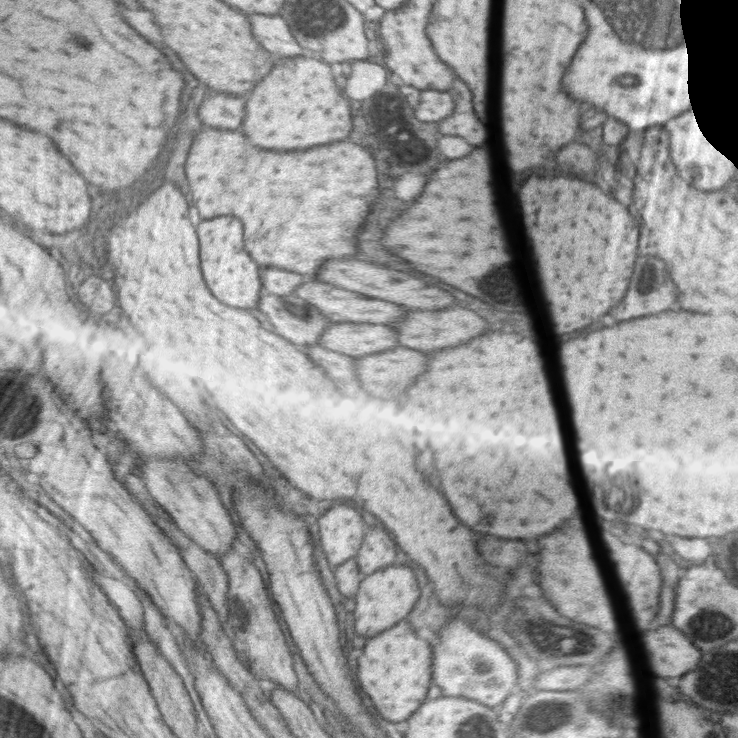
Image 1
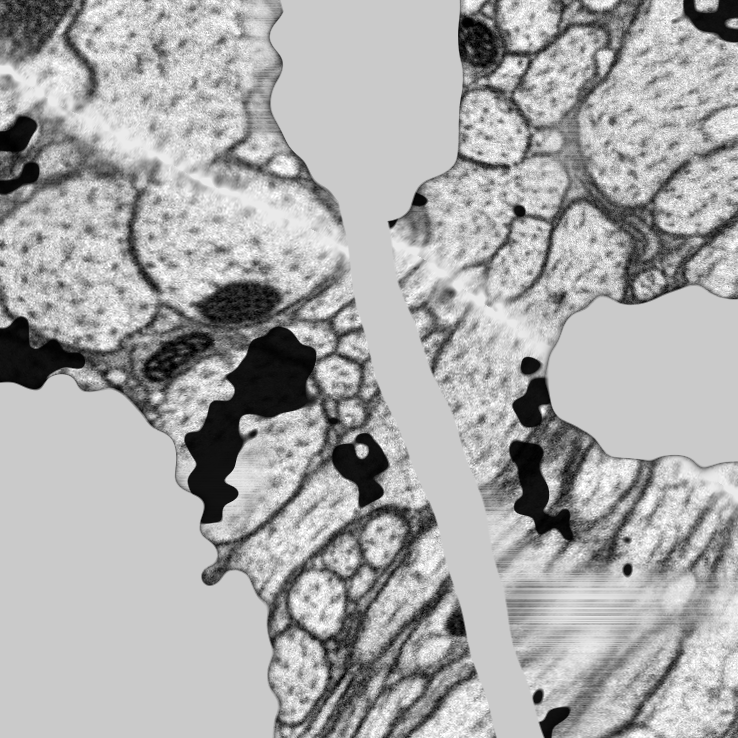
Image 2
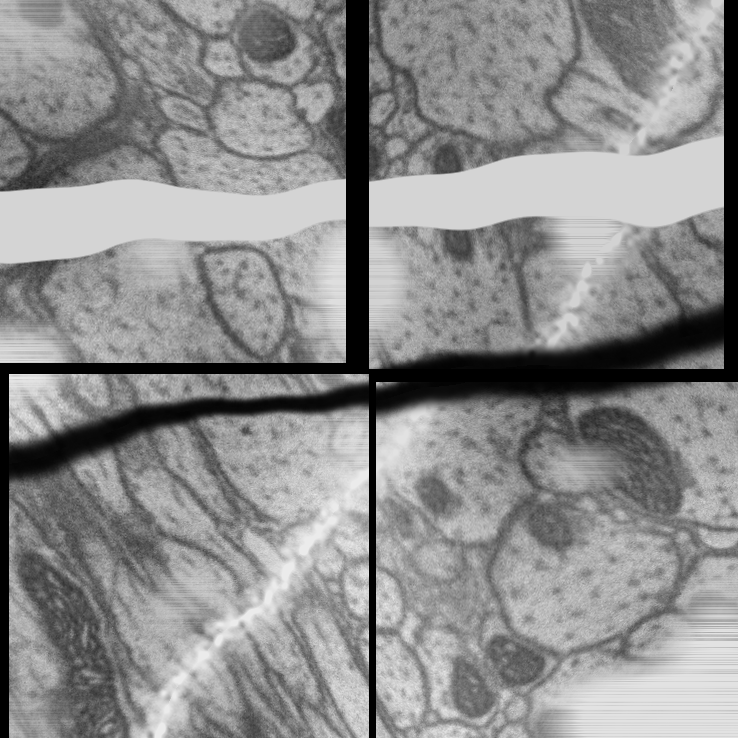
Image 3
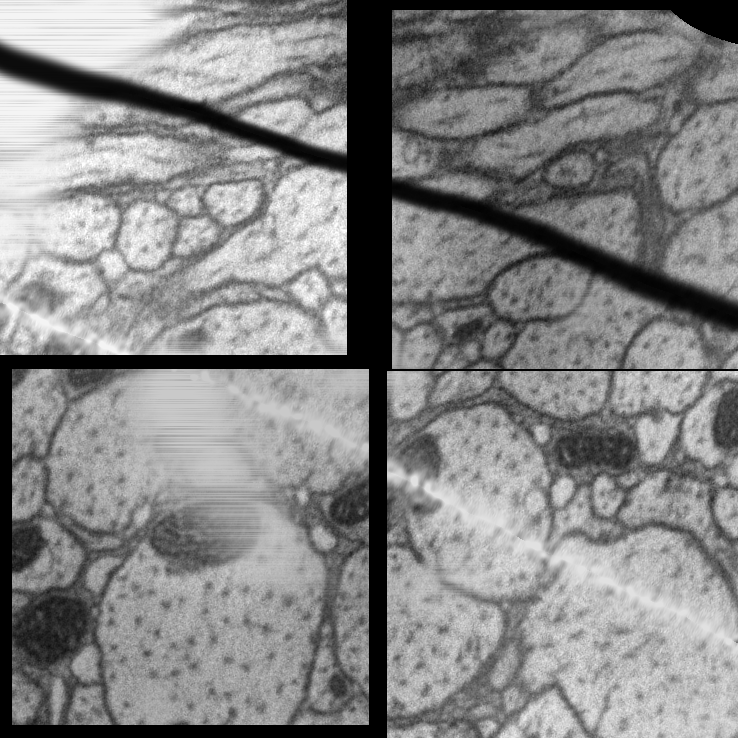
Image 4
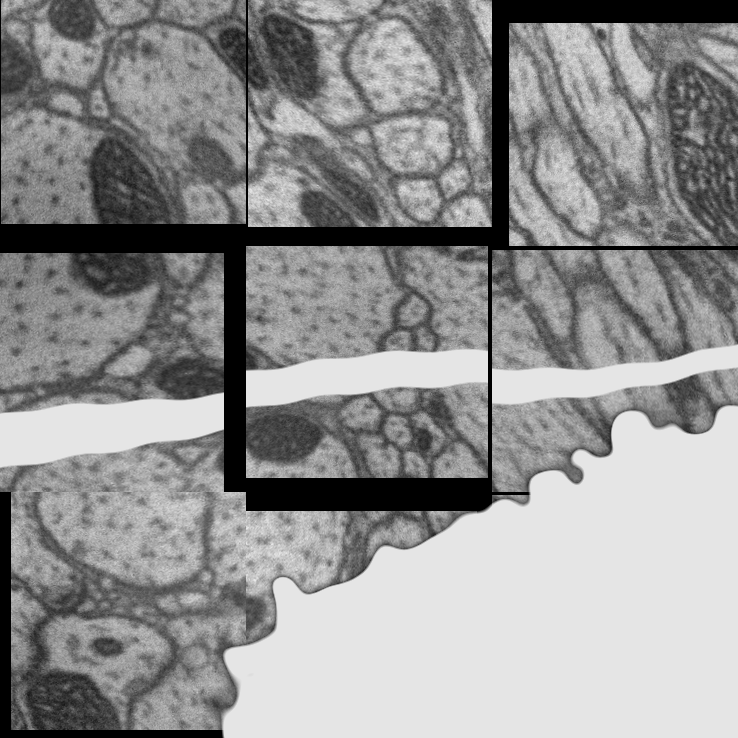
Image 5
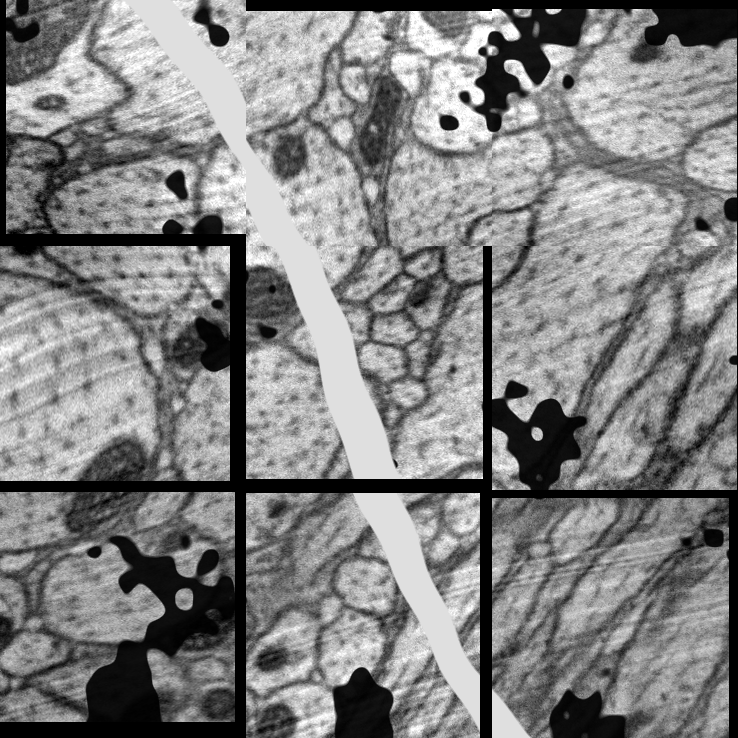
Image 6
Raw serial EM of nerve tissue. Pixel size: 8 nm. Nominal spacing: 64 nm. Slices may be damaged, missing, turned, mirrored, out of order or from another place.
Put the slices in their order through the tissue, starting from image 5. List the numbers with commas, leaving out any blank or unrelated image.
5, 3, 4, 6, 1, 2

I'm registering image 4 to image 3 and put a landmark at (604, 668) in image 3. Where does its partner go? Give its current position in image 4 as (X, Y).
(31, 427)

